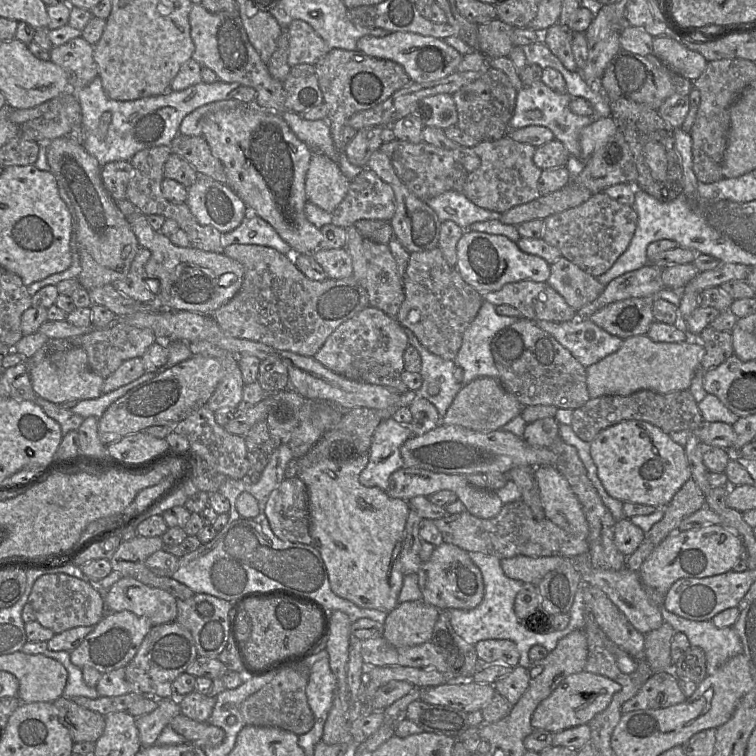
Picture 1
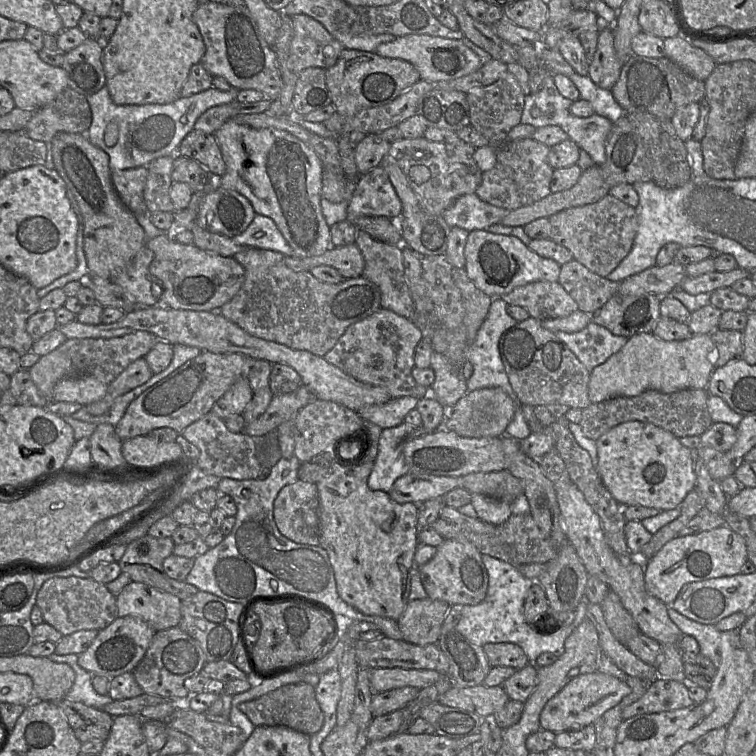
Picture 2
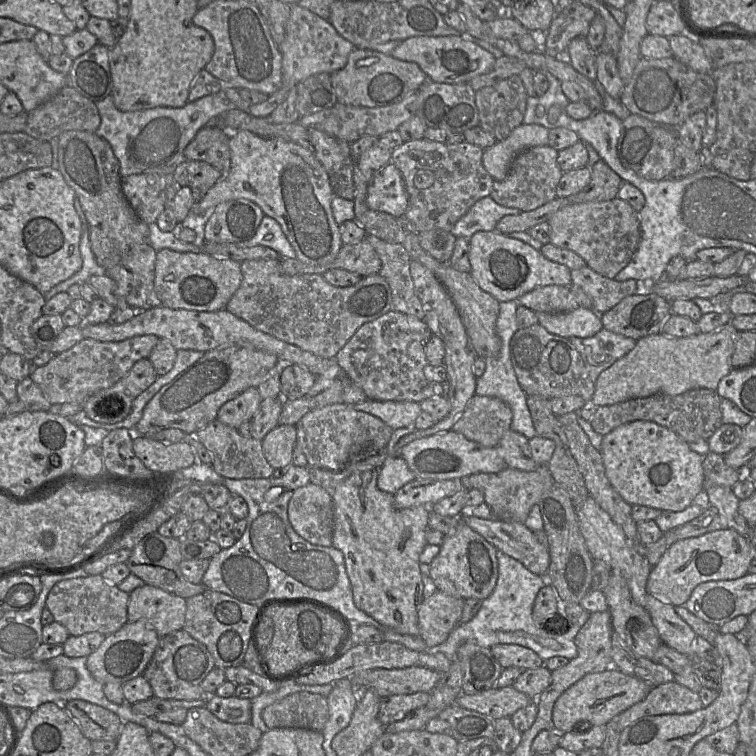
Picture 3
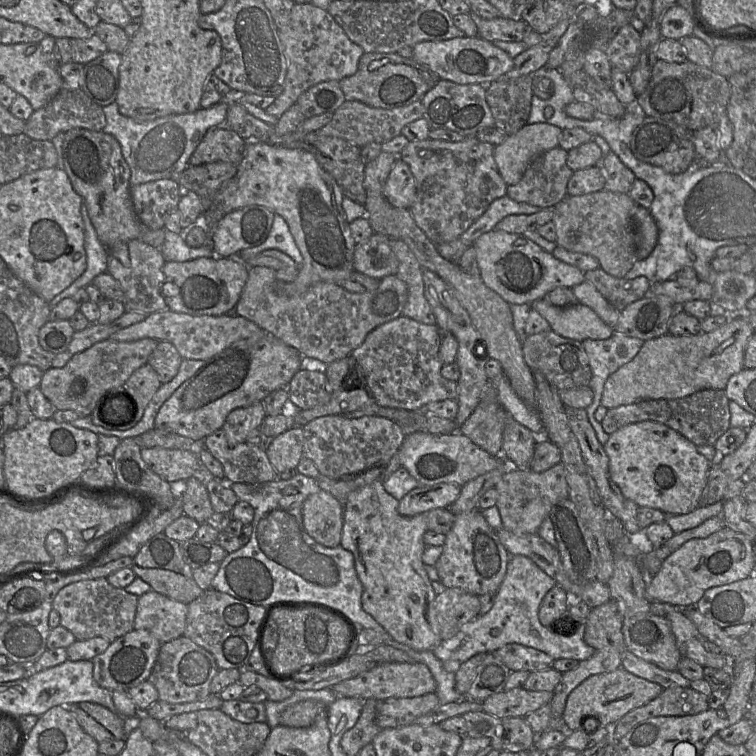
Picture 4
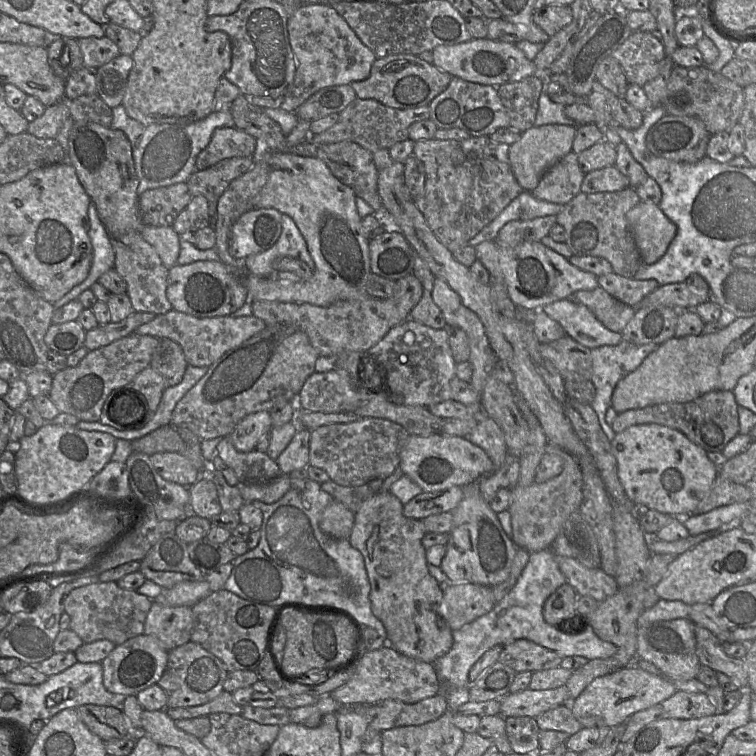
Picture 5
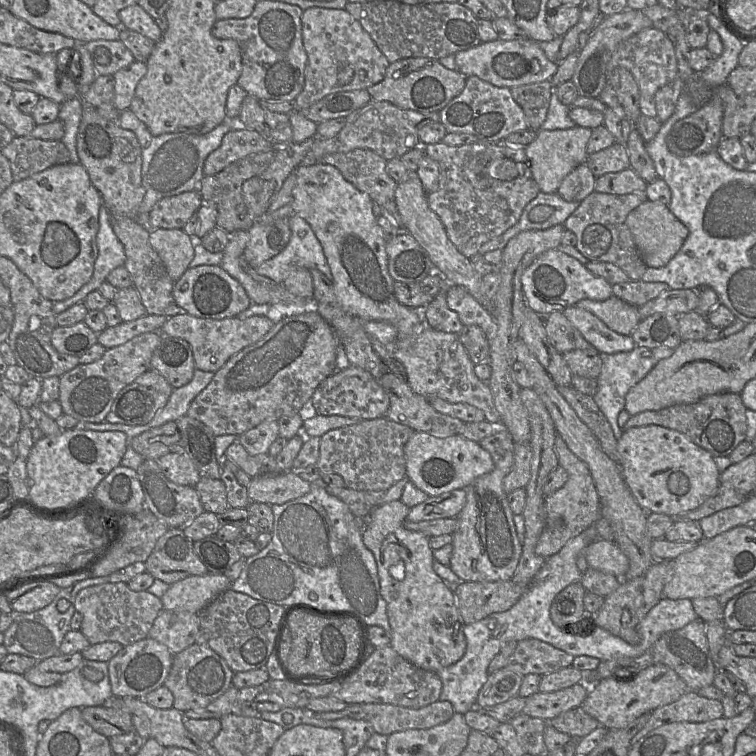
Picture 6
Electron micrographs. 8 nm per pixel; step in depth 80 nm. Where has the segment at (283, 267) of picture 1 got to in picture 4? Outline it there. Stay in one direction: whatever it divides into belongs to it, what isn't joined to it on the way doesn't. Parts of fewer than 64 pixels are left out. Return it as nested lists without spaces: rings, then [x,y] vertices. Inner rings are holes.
[[[264,266],[248,267],[247,281],[234,308],[235,314],[254,322],[265,332],[297,349],[305,359],[316,359],[326,364],[350,355],[371,331],[400,317],[408,298],[407,284],[396,275],[383,277],[376,290],[364,293],[349,292],[337,283],[318,282],[299,296],[282,296],[275,290],[275,285],[279,283],[275,272]]]

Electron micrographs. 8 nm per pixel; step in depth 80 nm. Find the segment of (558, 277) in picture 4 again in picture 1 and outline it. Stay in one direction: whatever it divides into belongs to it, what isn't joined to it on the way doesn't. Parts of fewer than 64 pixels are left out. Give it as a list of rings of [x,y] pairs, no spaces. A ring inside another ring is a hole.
[[[465,230],[458,242],[455,268],[469,285],[481,293],[498,291],[507,283],[523,280],[547,282],[551,272],[545,259],[523,252],[506,236],[472,230]]]

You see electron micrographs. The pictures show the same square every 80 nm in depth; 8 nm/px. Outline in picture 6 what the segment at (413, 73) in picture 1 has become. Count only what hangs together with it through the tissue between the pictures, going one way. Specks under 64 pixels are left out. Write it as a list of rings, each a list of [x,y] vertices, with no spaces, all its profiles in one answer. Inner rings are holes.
[[[530,39],[482,42],[478,46],[455,53],[453,57],[458,72],[466,77],[476,76],[501,88],[550,81],[558,69],[558,63],[550,61],[540,45]]]

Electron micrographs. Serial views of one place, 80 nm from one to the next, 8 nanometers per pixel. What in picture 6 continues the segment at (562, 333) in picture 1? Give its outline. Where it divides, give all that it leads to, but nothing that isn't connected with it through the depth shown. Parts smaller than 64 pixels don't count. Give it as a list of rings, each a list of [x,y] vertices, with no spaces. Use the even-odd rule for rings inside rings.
[[[636,346],[633,350],[627,352],[614,354],[600,353],[602,368],[599,376],[596,378],[598,384],[593,399],[609,421],[617,440],[624,432],[618,425],[618,416],[619,413],[624,410],[626,394],[634,385],[640,382],[659,361],[670,357],[674,353],[674,350],[675,349],[668,347],[649,348]]]

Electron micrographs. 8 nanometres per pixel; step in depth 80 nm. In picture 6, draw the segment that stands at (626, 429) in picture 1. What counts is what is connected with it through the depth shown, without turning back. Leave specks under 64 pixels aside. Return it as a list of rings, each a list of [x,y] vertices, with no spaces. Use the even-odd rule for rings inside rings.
[[[654,424],[631,427],[624,430],[616,449],[625,483],[638,504],[647,512],[661,513],[675,519],[679,514],[700,506],[720,485],[720,472],[714,462],[714,456],[679,431]]]

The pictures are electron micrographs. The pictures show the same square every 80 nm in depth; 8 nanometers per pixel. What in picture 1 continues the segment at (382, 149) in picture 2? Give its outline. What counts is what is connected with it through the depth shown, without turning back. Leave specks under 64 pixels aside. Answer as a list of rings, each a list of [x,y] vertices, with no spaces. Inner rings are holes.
[[[373,126],[357,130],[353,139],[346,144],[343,155],[351,164],[365,168],[371,154],[379,150],[383,143],[382,129],[383,127]]]

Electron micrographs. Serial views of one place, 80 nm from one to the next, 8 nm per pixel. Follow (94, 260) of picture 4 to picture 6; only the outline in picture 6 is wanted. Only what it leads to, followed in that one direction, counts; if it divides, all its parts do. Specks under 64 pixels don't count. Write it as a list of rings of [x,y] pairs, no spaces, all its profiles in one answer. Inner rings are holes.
[[[105,206],[99,211],[99,230],[96,236],[98,256],[95,260],[93,275],[71,297],[53,302],[55,314],[61,313],[76,303],[84,302],[86,296],[106,282],[108,274],[116,267],[124,265],[126,260],[123,244],[117,238],[111,225],[111,214]]]

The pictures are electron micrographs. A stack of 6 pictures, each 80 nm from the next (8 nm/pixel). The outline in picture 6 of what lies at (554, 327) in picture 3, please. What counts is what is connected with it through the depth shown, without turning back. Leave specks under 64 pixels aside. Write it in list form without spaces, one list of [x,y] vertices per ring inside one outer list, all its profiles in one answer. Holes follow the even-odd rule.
[[[577,305],[568,306],[562,312],[599,353],[627,352],[636,347],[631,335],[618,334],[593,313]]]

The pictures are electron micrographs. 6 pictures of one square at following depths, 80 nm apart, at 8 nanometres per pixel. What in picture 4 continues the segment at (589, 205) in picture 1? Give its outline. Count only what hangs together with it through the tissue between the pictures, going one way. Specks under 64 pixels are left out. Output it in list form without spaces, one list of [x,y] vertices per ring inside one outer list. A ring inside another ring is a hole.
[[[599,191],[580,196],[567,196],[555,206],[552,219],[557,245],[595,257],[600,268],[611,276],[624,278],[638,260],[632,210],[636,203],[628,193]]]

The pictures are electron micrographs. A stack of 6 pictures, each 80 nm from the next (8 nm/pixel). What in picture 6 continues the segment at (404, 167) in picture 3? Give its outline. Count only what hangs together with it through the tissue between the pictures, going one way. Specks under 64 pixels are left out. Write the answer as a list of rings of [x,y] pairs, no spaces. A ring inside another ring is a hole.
[[[504,141],[462,146],[450,146],[443,142],[423,145],[424,155],[435,160],[440,171],[436,190],[428,193],[429,207],[441,219],[451,242],[467,258],[478,254],[483,244],[513,227],[525,207],[540,193],[529,167],[523,175],[510,181],[495,177],[497,160],[510,159],[516,163],[527,163],[525,146],[510,145]]]

